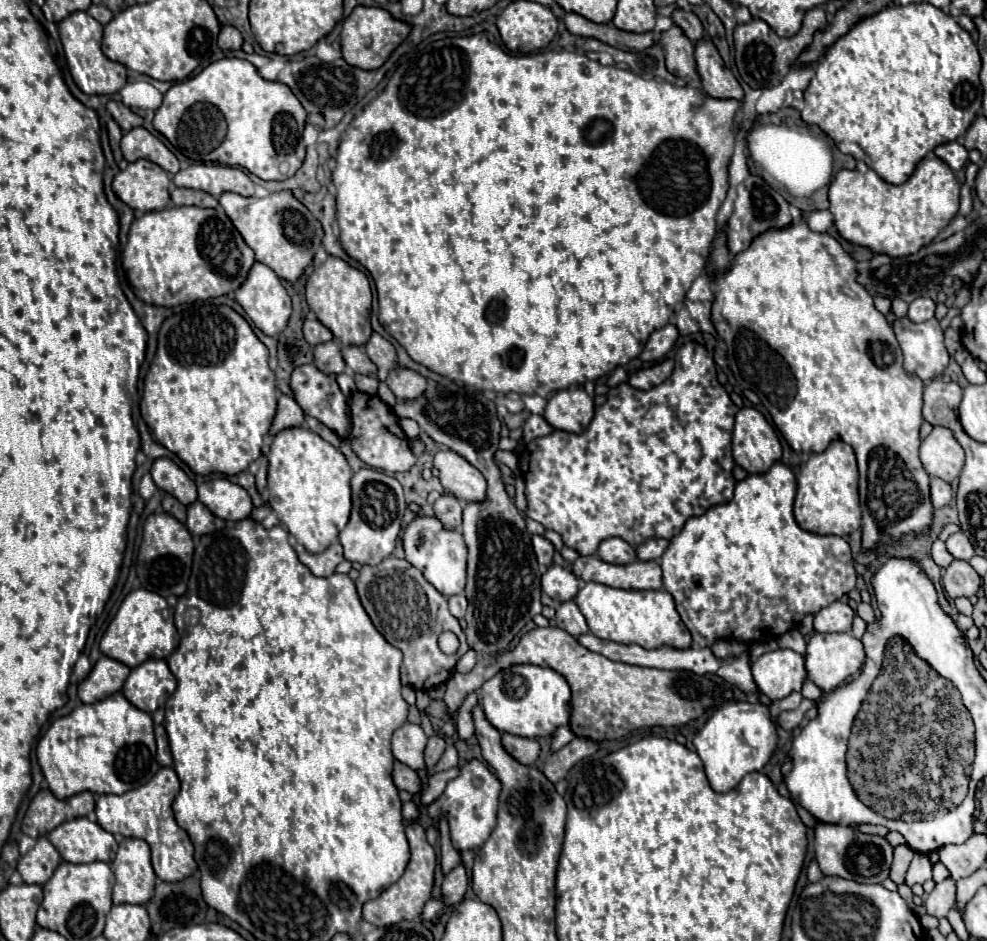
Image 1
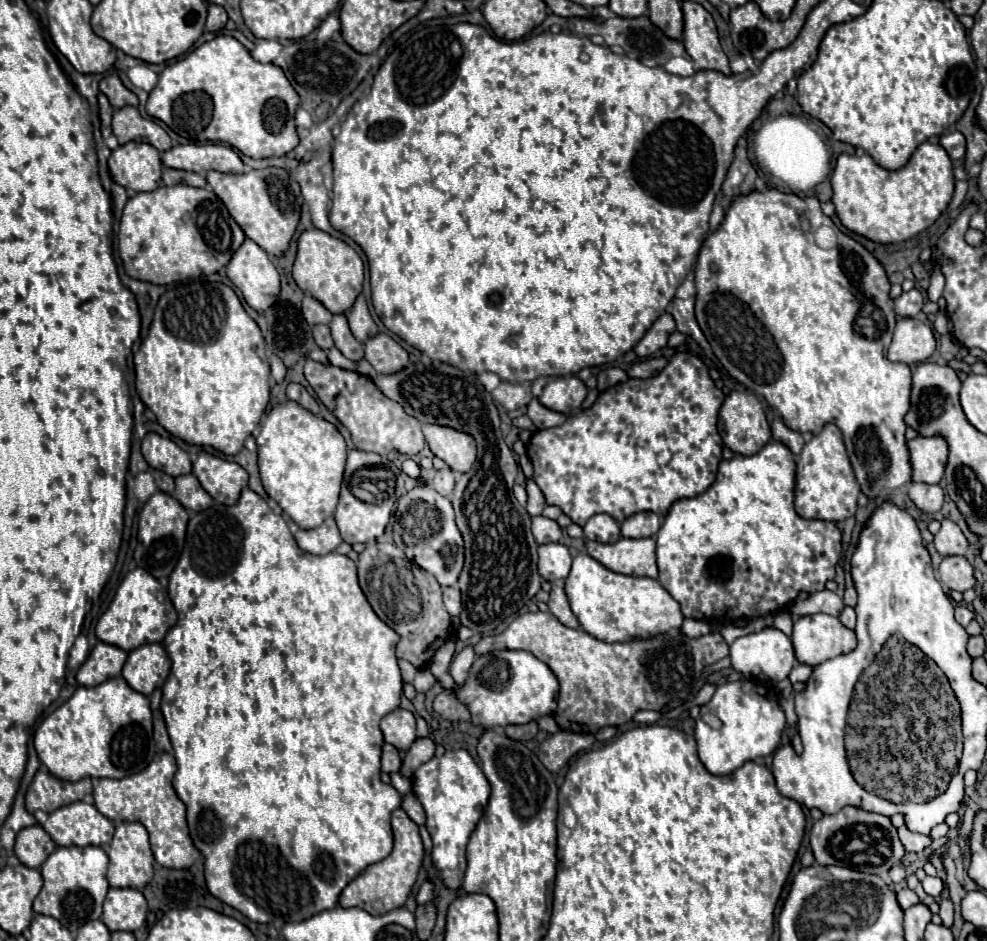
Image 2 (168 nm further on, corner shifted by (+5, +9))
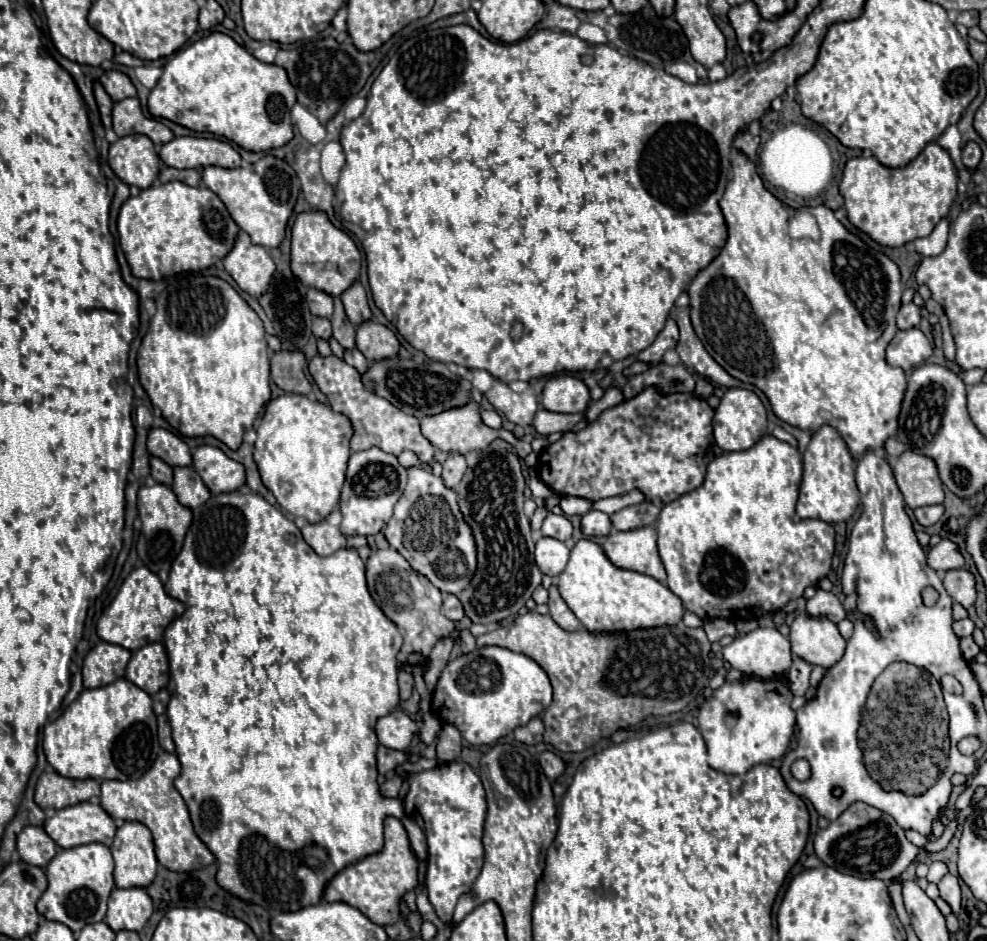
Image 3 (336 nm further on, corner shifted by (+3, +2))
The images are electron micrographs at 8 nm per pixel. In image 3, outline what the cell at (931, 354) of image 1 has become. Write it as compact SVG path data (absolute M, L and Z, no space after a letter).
M920 329L898 331L886 347L886 361L904 371L922 365L932 355L932 345Z

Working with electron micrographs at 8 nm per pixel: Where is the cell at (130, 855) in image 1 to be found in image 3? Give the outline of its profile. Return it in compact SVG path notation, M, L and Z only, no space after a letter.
M126 821L118 827L114 843L114 883L116 887L148 887L158 869L150 829L140 821Z

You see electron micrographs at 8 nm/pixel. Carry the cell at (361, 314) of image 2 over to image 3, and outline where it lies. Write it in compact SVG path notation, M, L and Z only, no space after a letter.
M354 281L342 295L340 295L344 307L346 307L346 315L350 317L350 321L354 321L354 325L358 325L358 321L368 321L372 319L370 307L368 307L368 299L366 299L366 291L360 285L360 281Z

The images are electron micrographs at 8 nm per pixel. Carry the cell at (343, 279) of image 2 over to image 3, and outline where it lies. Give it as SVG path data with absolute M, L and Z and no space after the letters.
M304 211L296 215L292 225L292 273L306 285L322 289L330 295L340 295L356 279L360 271L360 251L356 243L338 227L332 225L324 211Z

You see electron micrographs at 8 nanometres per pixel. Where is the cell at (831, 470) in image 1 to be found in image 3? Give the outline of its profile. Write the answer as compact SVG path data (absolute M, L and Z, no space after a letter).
M822 425L810 439L804 451L804 477L798 489L796 517L800 519L822 519L826 523L848 521L860 503L860 493L854 481L856 463L842 441L840 433L830 425Z

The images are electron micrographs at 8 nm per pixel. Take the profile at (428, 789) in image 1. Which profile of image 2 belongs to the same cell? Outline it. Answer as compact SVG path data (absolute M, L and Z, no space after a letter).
M408 792L408 794L404 796L402 808L408 812L408 816L410 816L416 824L424 824L424 822L426 822L426 814L424 814L422 804L418 802L418 798L416 798L416 794L414 794L414 792Z

